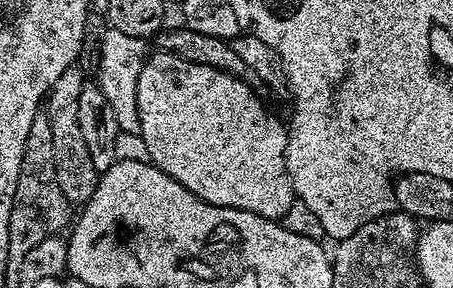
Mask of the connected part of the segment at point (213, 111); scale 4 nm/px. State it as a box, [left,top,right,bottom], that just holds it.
[138,52,294,220]

